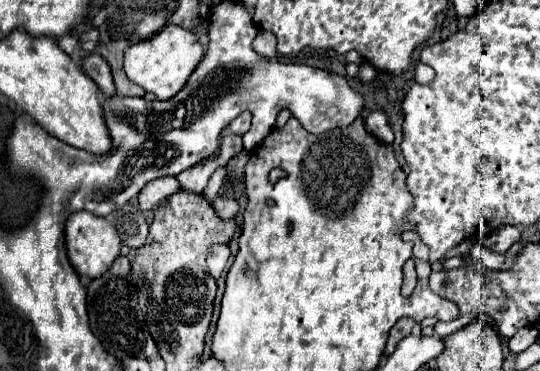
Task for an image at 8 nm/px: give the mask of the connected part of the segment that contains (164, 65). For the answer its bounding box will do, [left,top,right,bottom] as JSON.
[125,24,203,100]

